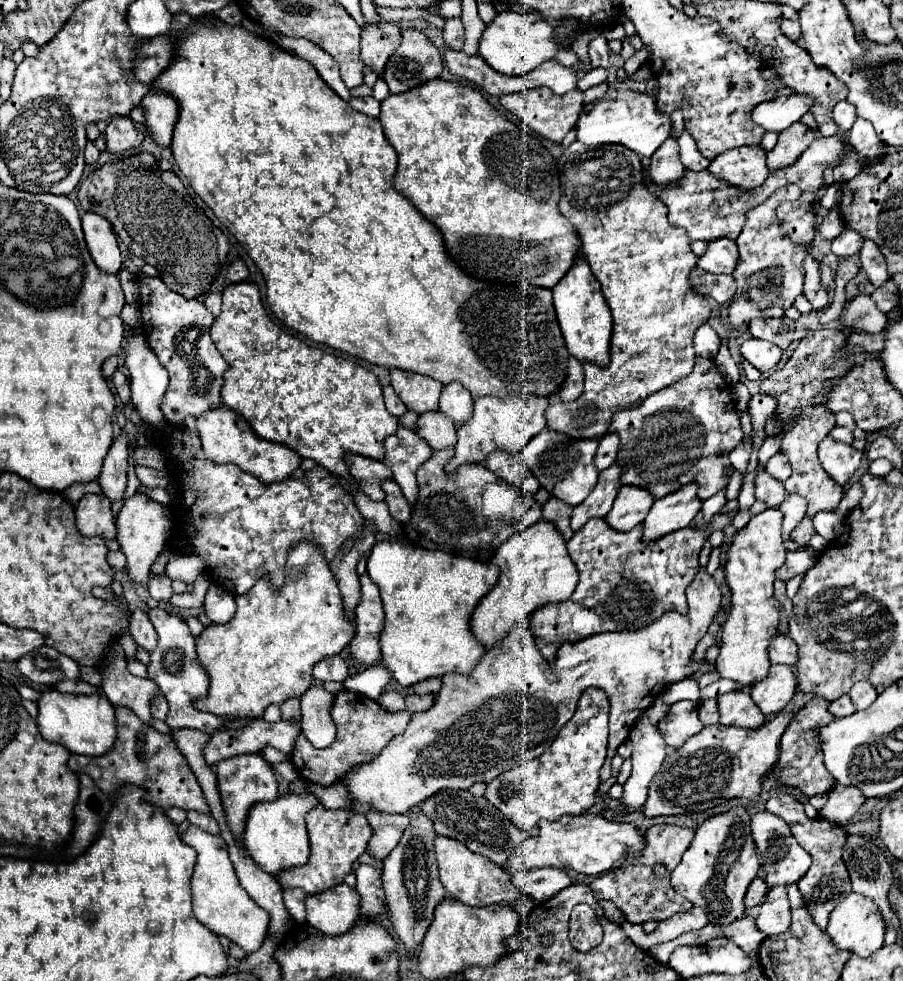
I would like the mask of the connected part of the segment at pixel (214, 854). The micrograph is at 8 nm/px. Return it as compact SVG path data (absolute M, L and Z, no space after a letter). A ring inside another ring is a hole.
M189 826L189 830L181 834L181 840L197 852L197 864L191 878L195 918L205 924L213 934L225 936L231 942L239 944L247 954L259 950L269 932L269 914L261 906L257 906L251 896L241 888L235 876L235 868L229 860L225 840L197 826Z

